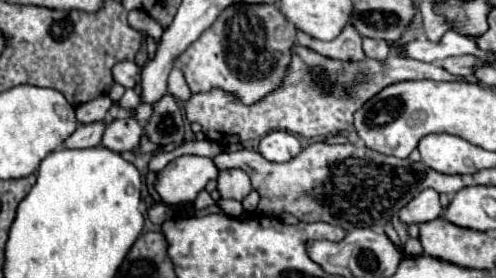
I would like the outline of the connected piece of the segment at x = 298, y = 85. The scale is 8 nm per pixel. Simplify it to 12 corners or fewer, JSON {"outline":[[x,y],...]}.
{"outline":[[291,48],[257,104],[213,88],[185,118],[227,146],[273,130],[339,134],[385,86],[457,78],[439,64]]}

